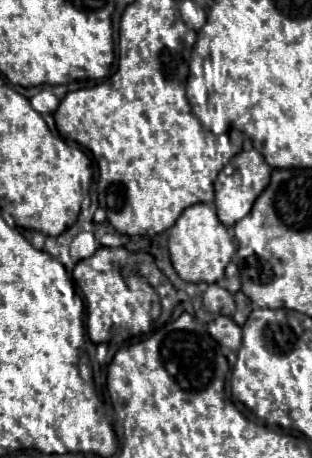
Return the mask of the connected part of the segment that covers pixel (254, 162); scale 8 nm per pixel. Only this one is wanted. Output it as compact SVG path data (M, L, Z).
M250 150L250 152L242 152L238 154L232 164L228 164L216 178L214 182L216 210L218 210L218 218L222 220L224 226L234 226L238 220L242 220L254 200L262 194L262 190L268 186L270 182L270 166L264 162L264 158L256 152L256 150Z

